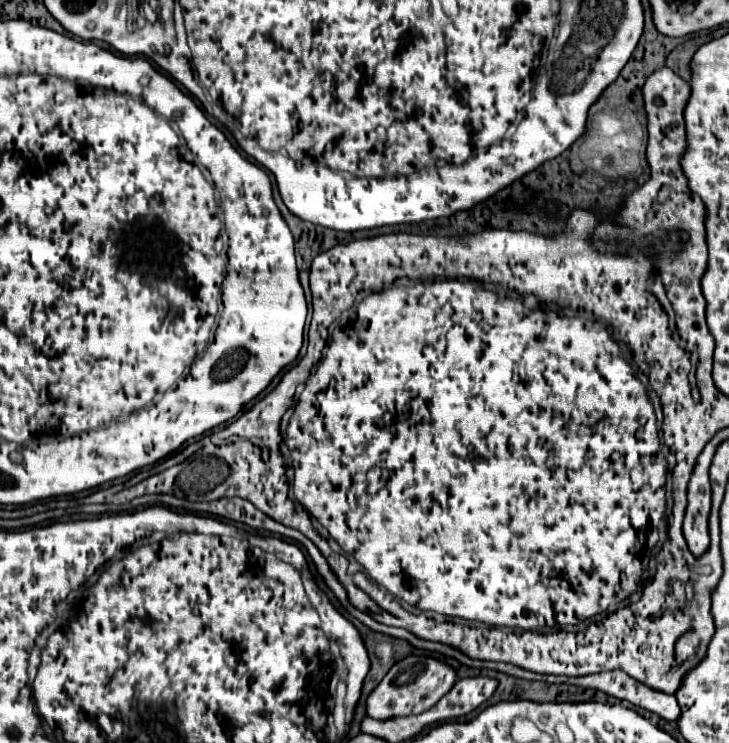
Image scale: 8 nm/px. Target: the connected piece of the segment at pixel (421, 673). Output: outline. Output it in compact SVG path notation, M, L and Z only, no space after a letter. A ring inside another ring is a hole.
M409 655L401 661L397 661L389 673L383 677L383 681L369 693L367 697L367 717L385 721L393 717L407 717L407 715L419 715L433 707L451 687L455 685L455 671L447 667L445 663L423 657L423 655Z

